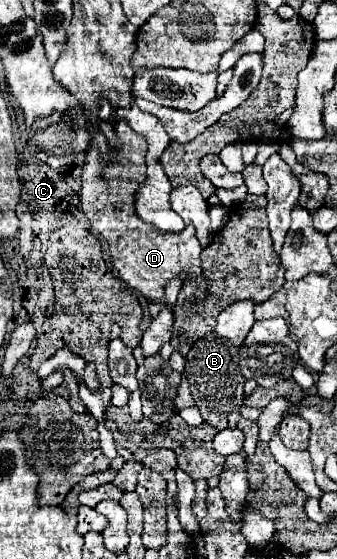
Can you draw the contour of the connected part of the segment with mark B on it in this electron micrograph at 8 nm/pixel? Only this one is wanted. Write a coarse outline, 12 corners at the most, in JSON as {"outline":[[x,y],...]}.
{"outline":[[210,332],[186,354],[202,418],[236,428],[244,398],[238,348]]}

